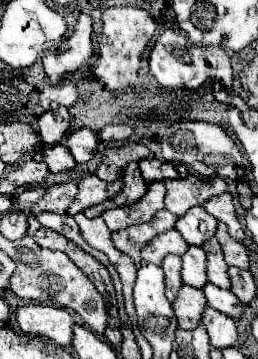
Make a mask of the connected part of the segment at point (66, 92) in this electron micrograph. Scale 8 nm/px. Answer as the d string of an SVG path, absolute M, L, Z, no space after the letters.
M62 81L58 85L44 87L38 93L38 97L40 97L40 105L48 111L50 109L50 103L58 103L58 105L64 105L64 107L72 107L78 101L78 91L76 91L76 87L70 81Z

